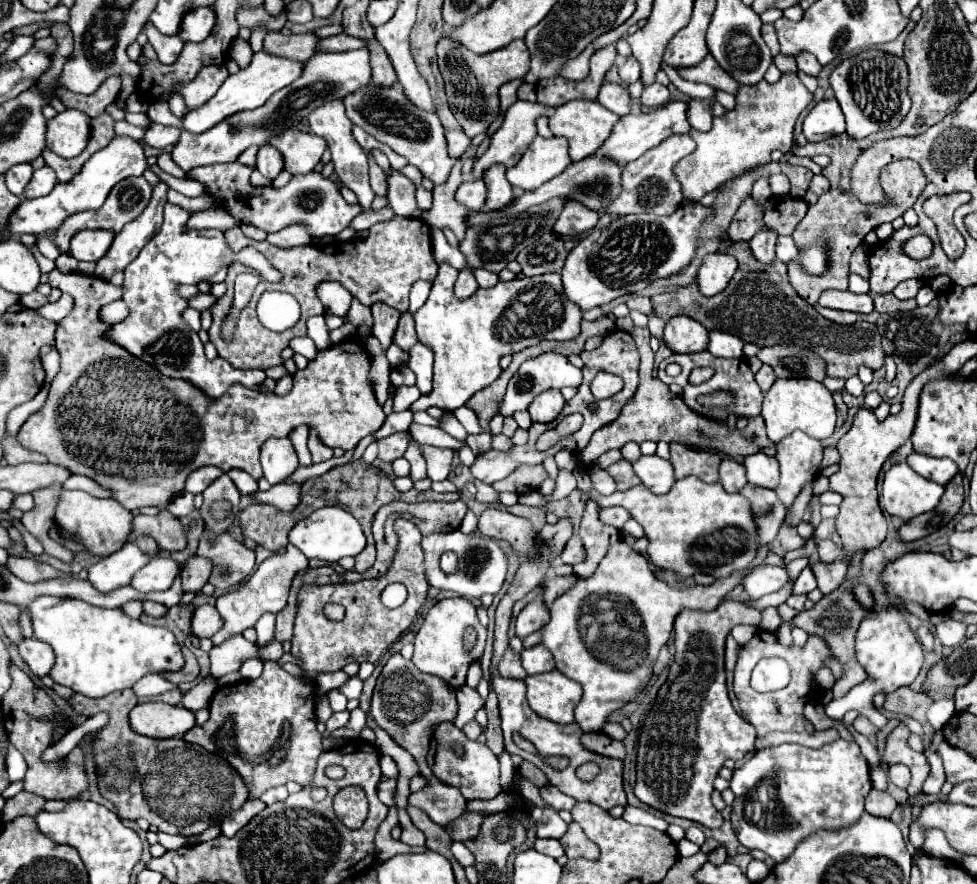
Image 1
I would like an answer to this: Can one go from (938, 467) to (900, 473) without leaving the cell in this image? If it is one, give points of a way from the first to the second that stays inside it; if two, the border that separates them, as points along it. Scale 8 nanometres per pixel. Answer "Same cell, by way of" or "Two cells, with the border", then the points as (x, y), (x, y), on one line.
Two cells, with the border (905, 460), (917, 474), (944, 487)

